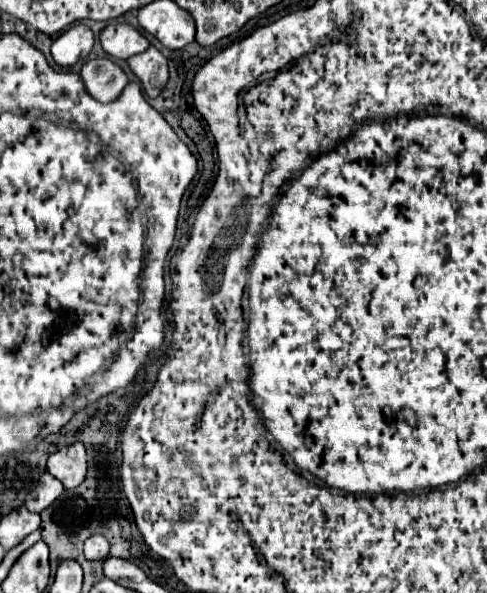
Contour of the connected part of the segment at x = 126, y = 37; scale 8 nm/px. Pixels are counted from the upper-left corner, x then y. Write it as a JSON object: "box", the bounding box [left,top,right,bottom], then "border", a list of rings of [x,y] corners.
{"box":[99,23,149,59],"border":[[[109,23],[101,31],[99,41],[103,51],[113,59],[129,59],[149,47],[149,41],[127,23]]]}

